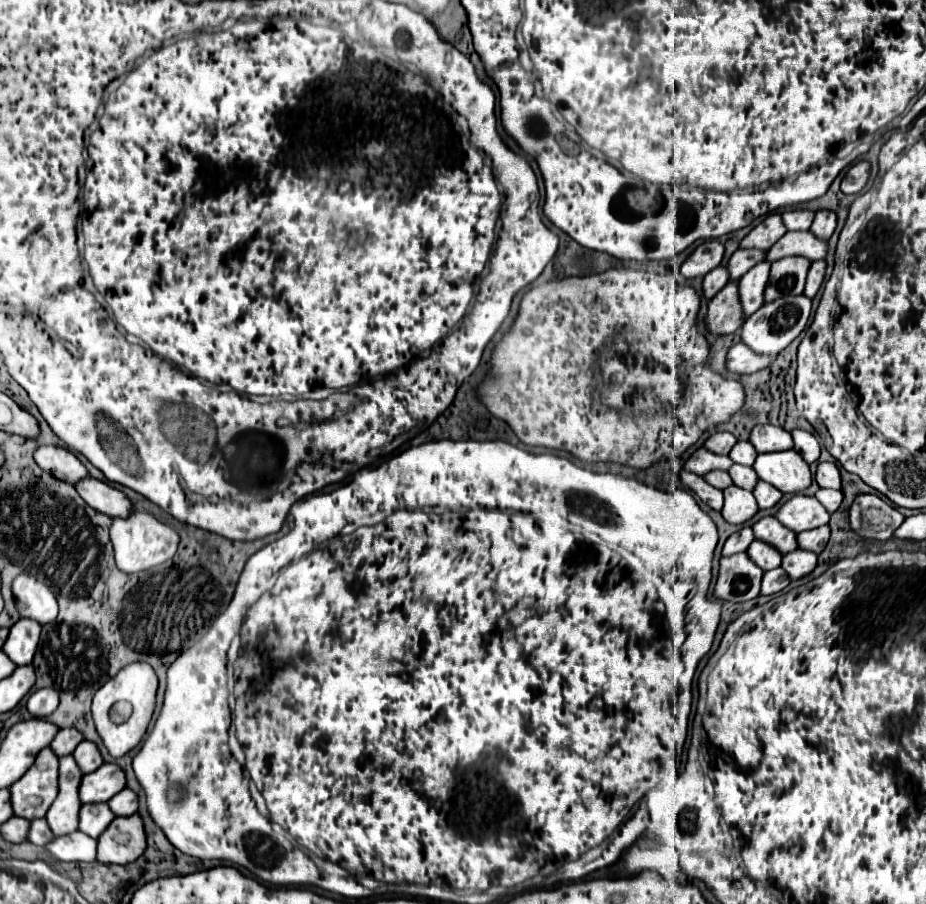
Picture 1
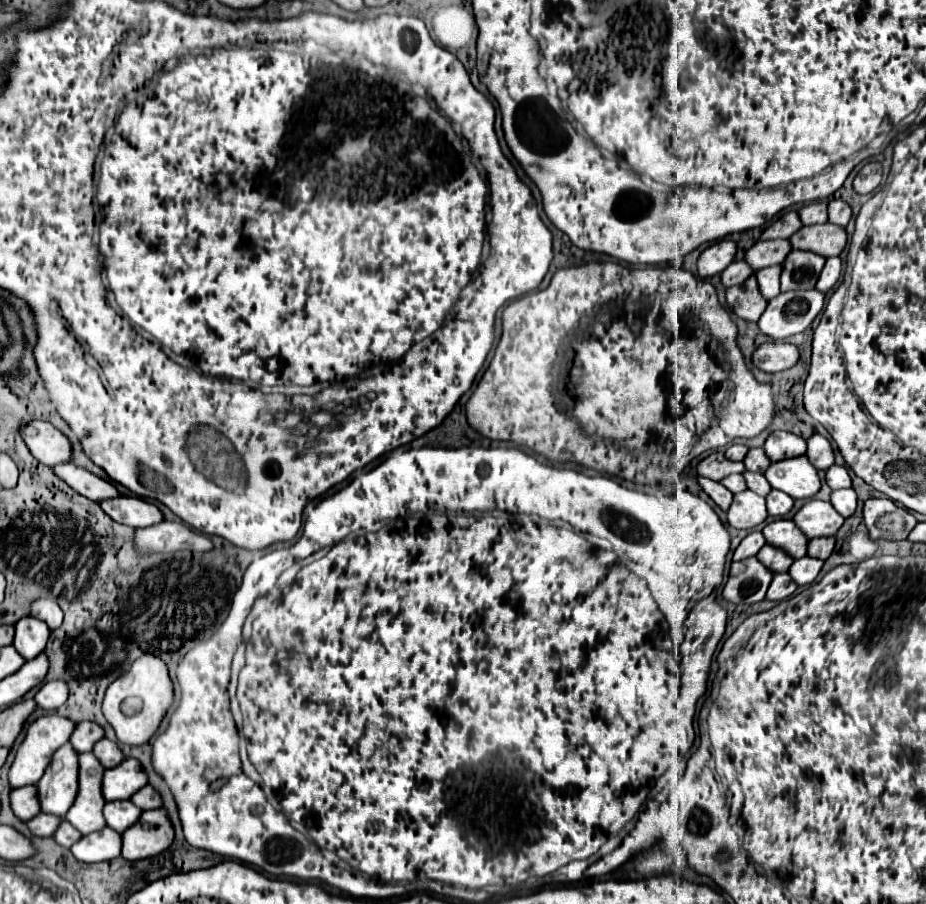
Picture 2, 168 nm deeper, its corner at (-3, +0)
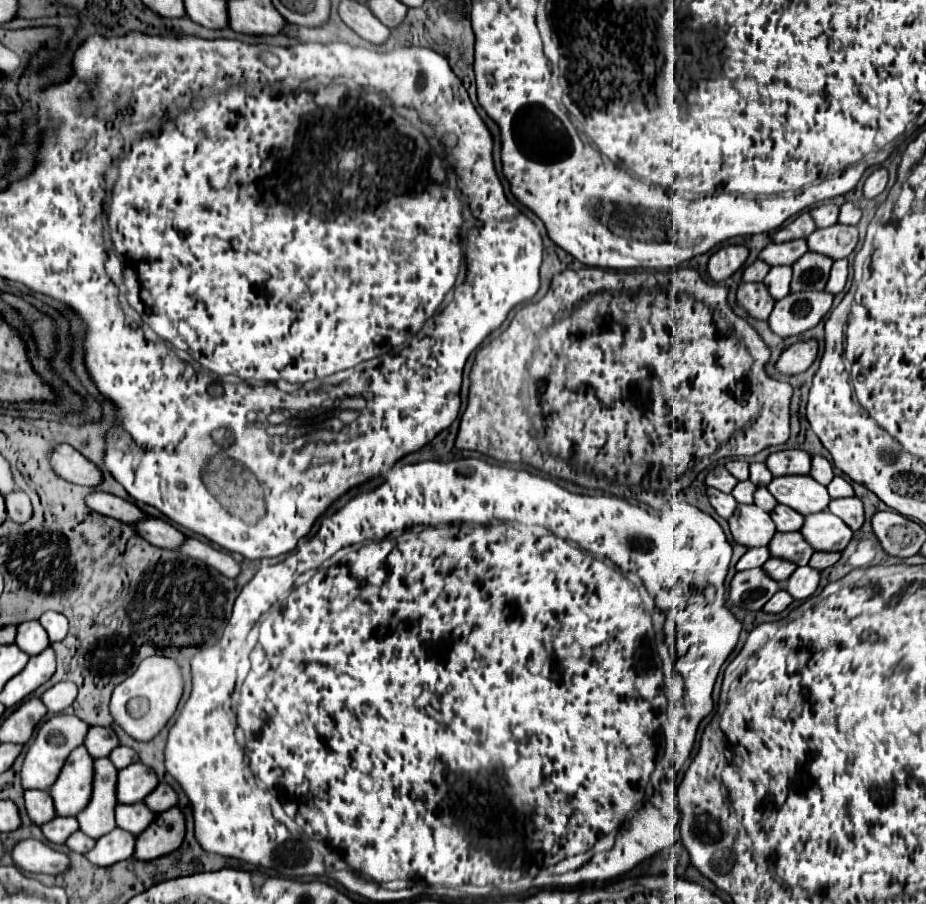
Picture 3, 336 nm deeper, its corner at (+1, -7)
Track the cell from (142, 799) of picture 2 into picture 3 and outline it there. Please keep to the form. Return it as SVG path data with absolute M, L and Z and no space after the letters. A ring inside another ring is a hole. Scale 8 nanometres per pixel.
M159 783L157 789L145 797L145 803L151 811L161 813L161 811L167 811L167 809L177 805L177 793L167 783ZM167 799L169 799L169 805L167 805Z

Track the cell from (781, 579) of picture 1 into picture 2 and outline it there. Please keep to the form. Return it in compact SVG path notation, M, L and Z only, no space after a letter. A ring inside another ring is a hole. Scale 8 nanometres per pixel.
M787 572L775 574L771 580L771 586L767 590L767 600L785 600L797 590L797 584L791 580Z

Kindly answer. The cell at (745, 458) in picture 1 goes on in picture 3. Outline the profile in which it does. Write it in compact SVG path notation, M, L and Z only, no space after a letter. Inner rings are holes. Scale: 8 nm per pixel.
M751 463L751 481L759 487L767 487L771 483L773 475L771 471L767 469L765 463Z

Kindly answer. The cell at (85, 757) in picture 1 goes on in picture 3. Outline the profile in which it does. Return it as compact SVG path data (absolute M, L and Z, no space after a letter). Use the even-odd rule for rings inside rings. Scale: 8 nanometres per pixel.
M119 745L119 747L109 755L109 759L115 763L117 769L125 769L127 765L137 763L137 761L139 761L139 755L137 755L137 751L133 751L131 747Z

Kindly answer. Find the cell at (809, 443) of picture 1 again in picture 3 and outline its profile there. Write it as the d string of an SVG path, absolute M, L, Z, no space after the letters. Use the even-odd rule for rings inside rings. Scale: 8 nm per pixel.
M815 455L815 457L813 457L813 465L811 465L811 477L813 477L815 481L819 481L821 485L829 485L829 483L833 481L833 477L835 477L831 463L829 463L825 457Z

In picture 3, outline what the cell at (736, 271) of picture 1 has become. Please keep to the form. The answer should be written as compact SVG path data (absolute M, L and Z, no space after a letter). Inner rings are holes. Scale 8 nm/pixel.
M797 239L789 243L771 243L761 251L759 259L767 261L769 265L793 265L807 251L809 249L805 239Z

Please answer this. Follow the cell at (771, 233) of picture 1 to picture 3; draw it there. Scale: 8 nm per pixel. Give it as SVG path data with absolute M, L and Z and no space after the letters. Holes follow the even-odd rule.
M809 211L801 213L799 217L795 217L787 227L779 229L773 237L775 243L785 243L785 241L793 241L793 239L801 239L801 237L809 237L813 231L817 229L813 217L809 215Z

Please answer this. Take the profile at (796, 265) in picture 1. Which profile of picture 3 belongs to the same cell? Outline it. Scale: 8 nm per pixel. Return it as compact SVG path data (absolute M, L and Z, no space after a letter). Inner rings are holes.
M805 253L795 265L793 265L793 281L791 291L805 291L805 289L819 289L823 291L829 279L833 259L825 257L821 253Z

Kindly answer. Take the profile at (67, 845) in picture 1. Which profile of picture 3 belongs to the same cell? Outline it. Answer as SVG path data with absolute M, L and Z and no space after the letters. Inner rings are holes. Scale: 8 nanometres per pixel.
M113 829L111 833L103 835L101 839L97 839L97 845L93 851L89 851L85 857L101 867L125 861L129 857L133 857L135 853L135 835L125 831L125 829Z

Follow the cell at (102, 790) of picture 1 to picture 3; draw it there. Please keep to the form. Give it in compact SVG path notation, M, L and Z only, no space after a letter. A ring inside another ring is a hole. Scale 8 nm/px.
M133 763L133 765L119 771L117 799L119 799L119 803L139 803L157 785L159 785L159 779L149 765Z

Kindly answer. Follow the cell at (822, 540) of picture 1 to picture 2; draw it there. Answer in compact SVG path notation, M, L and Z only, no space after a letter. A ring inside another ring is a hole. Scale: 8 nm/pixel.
M833 536L813 538L813 540L809 540L807 554L809 554L809 556L813 556L813 558L827 560L827 558L829 558L829 554L833 552L833 548L835 548L835 538L833 538Z

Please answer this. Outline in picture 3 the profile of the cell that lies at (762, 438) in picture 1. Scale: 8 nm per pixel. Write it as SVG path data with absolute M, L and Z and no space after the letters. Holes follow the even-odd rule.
M787 449L771 453L767 459L767 467L773 477L781 475L809 475L811 471L811 455L801 449Z

